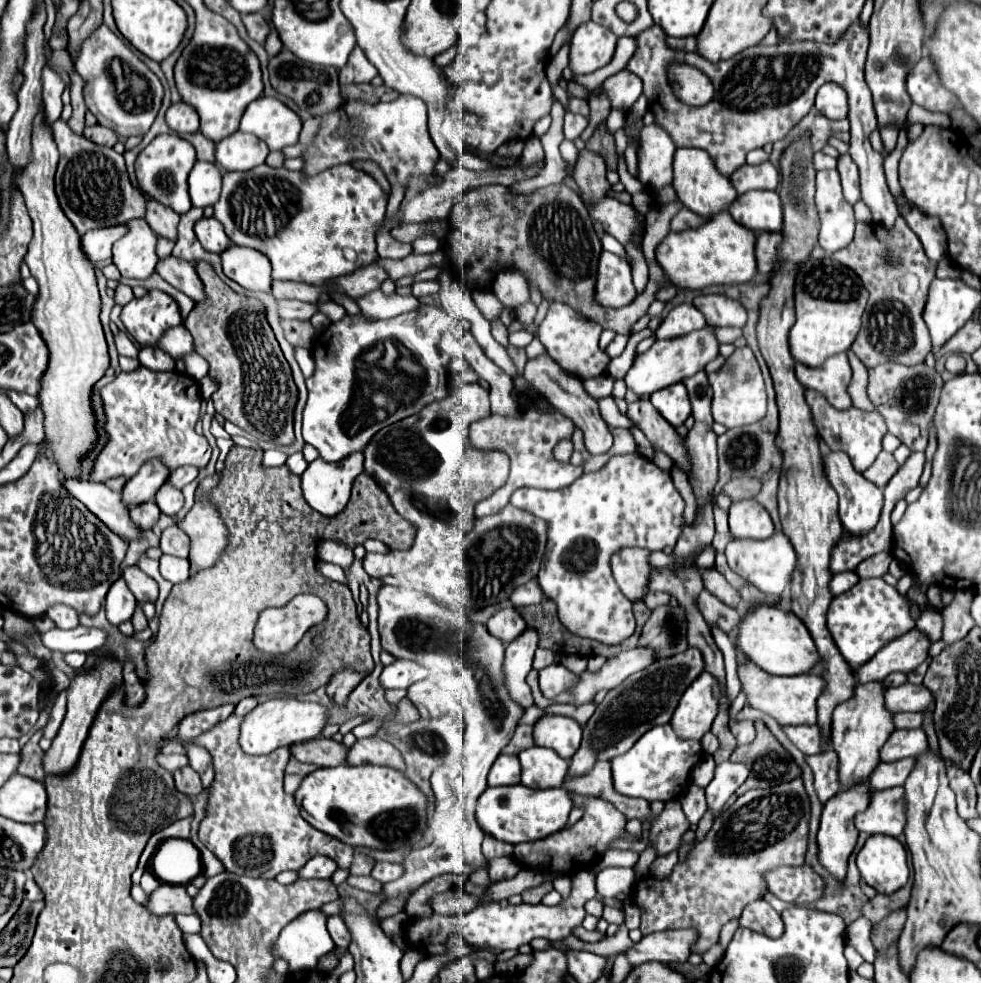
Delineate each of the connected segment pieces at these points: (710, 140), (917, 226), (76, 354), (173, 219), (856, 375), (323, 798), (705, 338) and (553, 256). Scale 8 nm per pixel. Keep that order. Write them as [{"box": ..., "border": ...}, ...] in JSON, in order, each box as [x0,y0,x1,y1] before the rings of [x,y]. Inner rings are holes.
[{"box":[625,19,899,229],"border":[[[859,19],[835,45],[809,41],[787,43],[787,47],[783,43],[773,47],[755,45],[721,63],[709,63],[697,53],[681,53],[669,49],[665,45],[665,33],[659,25],[653,25],[641,35],[645,37],[637,39],[639,47],[625,69],[641,77],[645,95],[649,97],[649,107],[655,113],[655,121],[665,127],[677,147],[699,147],[709,151],[723,175],[731,175],[737,167],[741,167],[745,163],[745,155],[751,149],[759,149],[767,143],[785,139],[789,131],[811,111],[819,85],[823,85],[825,81],[837,81],[839,85],[843,85],[847,95],[853,97],[853,105],[849,105],[849,155],[853,157],[861,173],[863,203],[871,209],[875,223],[881,223],[887,229],[893,227],[899,211],[885,181],[883,155],[875,153],[869,143],[869,133],[875,131],[877,119],[873,111],[871,91],[863,77],[869,34],[867,27]],[[673,63],[693,65],[711,79],[715,95],[707,105],[689,107],[687,103],[681,103],[681,99],[675,99],[675,91],[667,75],[669,65]]]},{"box":[901,199,947,261],"border":[[[901,199],[905,207],[905,219],[909,227],[919,235],[919,241],[923,243],[923,249],[931,261],[941,261],[947,255],[947,239],[945,231],[939,223],[939,219],[933,217],[923,217],[917,209],[911,209],[907,199]]]},{"box":[15,105,109,477],"border":[[[41,105],[37,117],[33,119],[33,133],[31,133],[31,161],[15,171],[15,183],[21,189],[29,215],[33,219],[33,239],[29,243],[29,251],[25,255],[25,263],[31,269],[31,275],[39,283],[39,297],[33,309],[33,325],[41,331],[41,337],[45,339],[51,359],[49,367],[43,375],[41,381],[41,391],[39,391],[39,401],[41,409],[45,413],[45,435],[53,443],[55,457],[59,461],[61,473],[67,477],[79,477],[79,461],[81,457],[93,447],[95,443],[95,419],[91,413],[91,387],[95,385],[97,379],[103,377],[103,373],[109,367],[109,355],[107,355],[107,343],[103,335],[103,327],[99,321],[101,313],[101,297],[97,289],[97,279],[95,279],[95,269],[89,265],[81,251],[81,237],[77,229],[65,219],[65,213],[59,207],[57,195],[55,195],[55,169],[57,169],[57,143],[53,139],[53,127],[51,123],[45,121],[45,109]]]},{"box":[145,195,179,241],"border":[[[149,195],[147,197],[147,215],[145,215],[145,221],[151,225],[151,229],[159,235],[159,237],[165,237],[169,241],[177,241],[177,223],[179,223],[179,215],[161,205],[159,201],[151,199]]]},{"box":[847,349,875,411],"border":[[[851,349],[847,355],[852,368],[852,378],[848,387],[853,406],[864,411],[875,411],[875,407],[867,397],[866,387],[868,384],[867,368],[861,363]]]},{"box":[295,765,427,851],"border":[[[337,765],[329,769],[317,769],[307,775],[301,787],[295,793],[297,805],[305,821],[309,821],[315,829],[355,847],[369,847],[377,851],[393,851],[407,849],[421,841],[421,835],[427,829],[427,797],[425,793],[405,777],[403,771],[385,767],[385,765]]]},{"box":[625,327,719,397],"border":[[[711,327],[693,331],[685,337],[675,337],[675,339],[667,339],[667,341],[655,341],[651,345],[649,351],[645,351],[643,355],[637,355],[631,369],[625,375],[625,383],[627,389],[631,389],[637,397],[643,395],[651,395],[659,389],[665,389],[673,383],[679,383],[685,377],[695,375],[697,371],[701,371],[709,361],[713,361],[719,355],[719,343],[711,333]]]},{"box":[445,183,683,333],"border":[[[493,183],[489,187],[477,187],[473,191],[467,191],[465,197],[453,207],[453,227],[451,227],[451,233],[447,237],[447,249],[445,251],[449,255],[453,277],[457,277],[457,269],[459,269],[461,275],[465,275],[473,287],[487,287],[491,283],[491,279],[495,277],[495,269],[499,265],[507,265],[507,267],[513,267],[513,269],[527,273],[539,285],[541,293],[547,295],[551,301],[563,301],[563,303],[571,305],[581,315],[597,321],[603,329],[615,329],[617,333],[629,333],[631,325],[639,317],[645,315],[647,307],[655,299],[655,291],[661,289],[661,281],[663,281],[665,273],[655,263],[655,247],[669,233],[671,217],[675,213],[679,213],[681,209],[683,209],[683,203],[673,201],[673,203],[655,207],[645,215],[647,229],[645,229],[645,237],[643,237],[643,253],[645,253],[645,259],[649,263],[649,283],[647,283],[645,291],[641,295],[637,295],[637,299],[633,299],[633,303],[629,303],[621,309],[599,307],[599,303],[595,299],[597,263],[599,263],[599,257],[603,251],[601,239],[593,227],[593,221],[589,219],[589,211],[587,211],[585,203],[581,201],[581,197],[575,191],[571,191],[571,187],[565,187],[565,183],[543,187],[531,195],[511,195],[507,187],[497,185],[497,183]]]}]

